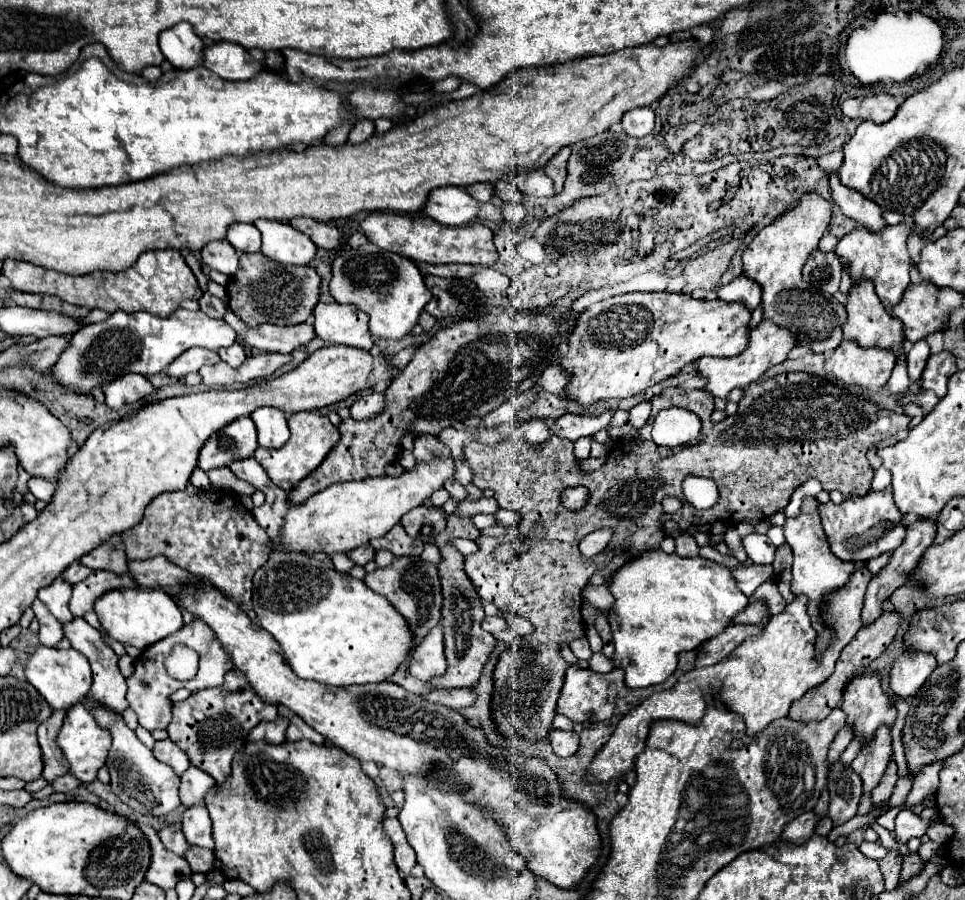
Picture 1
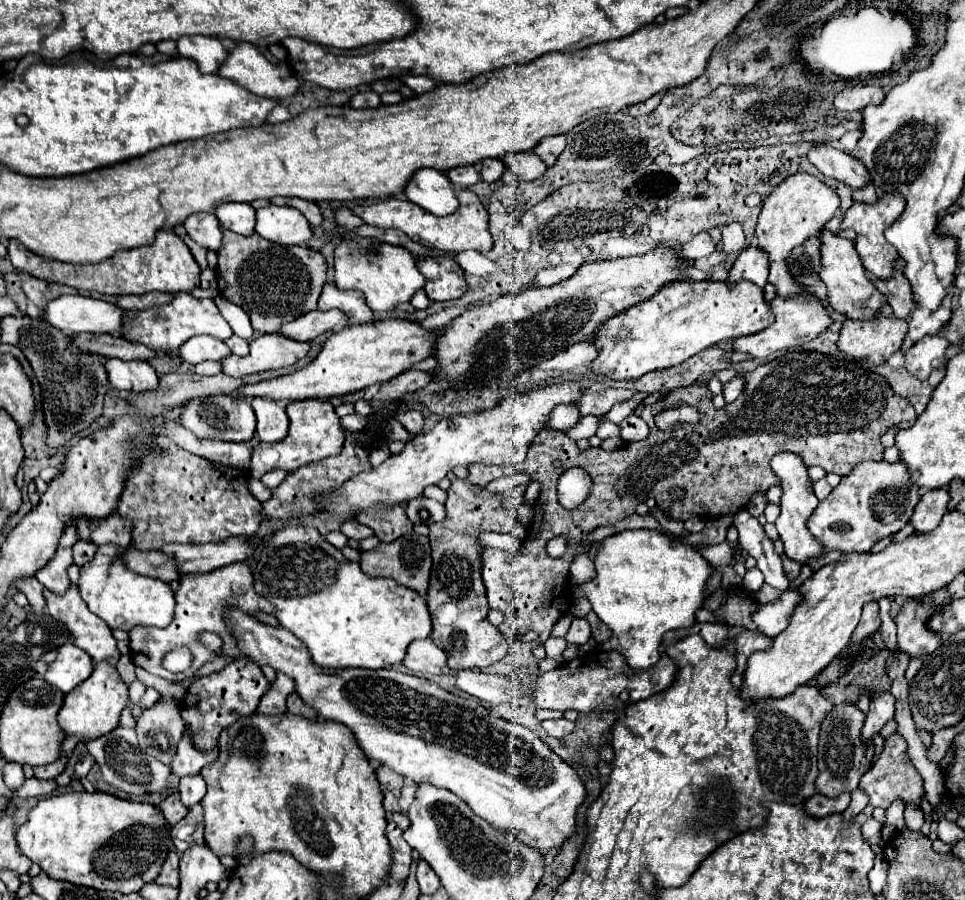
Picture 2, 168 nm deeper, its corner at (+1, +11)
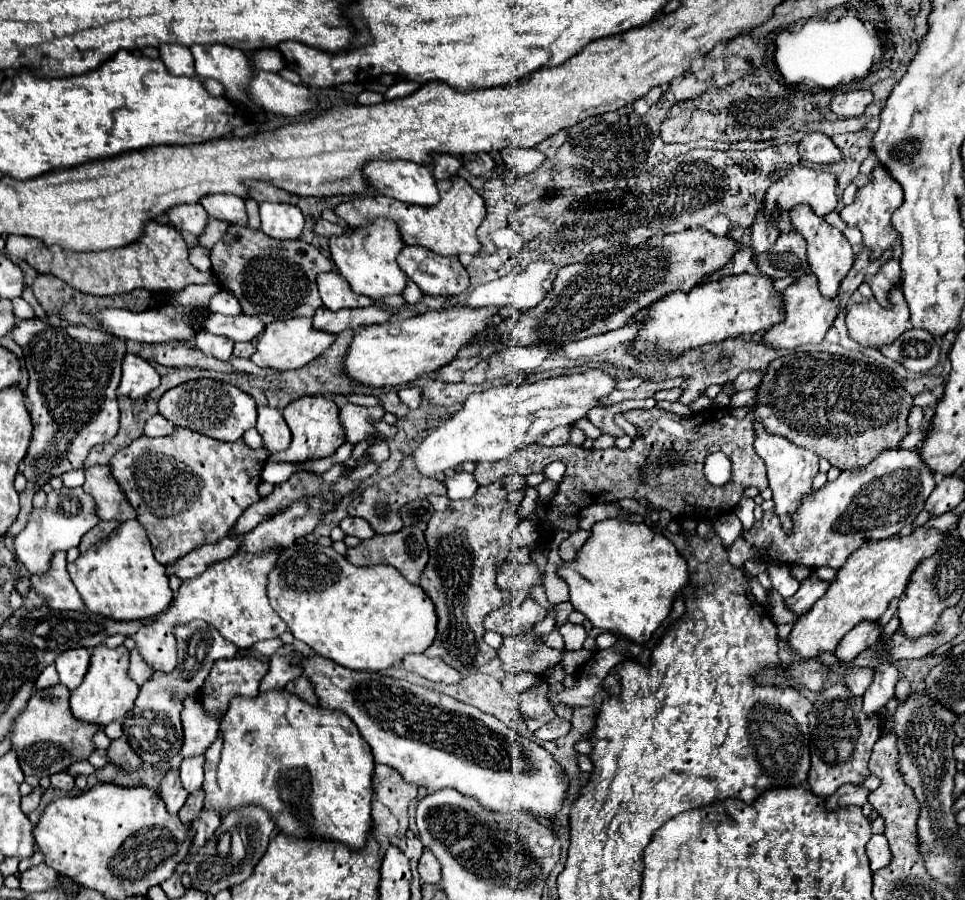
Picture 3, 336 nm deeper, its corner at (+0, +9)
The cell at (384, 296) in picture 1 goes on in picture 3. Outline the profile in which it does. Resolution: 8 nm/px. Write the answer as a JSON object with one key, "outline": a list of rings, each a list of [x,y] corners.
{"outline":[[[376,221],[374,225],[358,227],[354,233],[330,237],[330,253],[334,265],[338,267],[338,273],[348,281],[354,293],[366,295],[376,303],[380,303],[384,297],[400,295],[408,283],[406,273],[402,273],[400,265],[396,263],[402,247],[404,241],[392,221]]]}

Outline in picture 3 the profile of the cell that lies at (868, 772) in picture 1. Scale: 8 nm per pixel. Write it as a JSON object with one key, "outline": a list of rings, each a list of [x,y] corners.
{"outline":[[[882,663],[874,669],[874,678],[863,695],[863,711],[866,715],[880,715],[886,703],[894,697],[894,687],[900,675],[890,663]]]}

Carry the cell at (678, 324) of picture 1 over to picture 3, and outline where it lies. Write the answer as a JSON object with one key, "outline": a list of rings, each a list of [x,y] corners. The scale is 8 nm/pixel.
{"outline":[[[728,275],[720,281],[700,283],[692,291],[674,291],[658,299],[646,315],[638,321],[640,331],[630,345],[634,357],[654,357],[660,361],[678,359],[682,353],[708,345],[720,343],[738,335],[752,335],[766,331],[776,323],[784,321],[782,295],[772,287],[772,279],[766,275]]]}

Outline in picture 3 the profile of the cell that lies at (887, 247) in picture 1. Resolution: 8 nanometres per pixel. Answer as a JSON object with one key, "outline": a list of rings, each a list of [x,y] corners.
{"outline":[[[878,165],[878,167],[874,169],[874,173],[872,173],[870,185],[858,189],[854,203],[848,205],[848,207],[844,207],[844,209],[840,211],[840,217],[842,217],[842,221],[844,221],[848,227],[860,229],[862,239],[864,239],[862,243],[864,243],[864,247],[870,251],[870,261],[880,259],[882,253],[888,251],[888,249],[896,243],[898,235],[894,233],[894,229],[890,229],[890,217],[892,217],[892,213],[902,205],[902,201],[904,201],[904,195],[902,195],[900,185]]]}

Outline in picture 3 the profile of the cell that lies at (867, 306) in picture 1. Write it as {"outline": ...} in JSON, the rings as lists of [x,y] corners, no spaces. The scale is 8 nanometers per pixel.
{"outline":[[[808,205],[794,207],[790,217],[792,217],[792,225],[796,227],[796,231],[806,237],[806,243],[808,243],[808,261],[810,261],[812,273],[818,277],[820,293],[824,297],[828,297],[828,299],[838,297],[842,279],[848,275],[850,265],[854,263],[854,253],[852,253],[850,243],[846,241],[846,237],[836,227],[828,225],[822,217],[814,215],[814,211]]]}

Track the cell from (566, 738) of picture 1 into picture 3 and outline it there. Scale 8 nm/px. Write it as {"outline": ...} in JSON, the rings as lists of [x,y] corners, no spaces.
{"outline":[[[552,719],[550,723],[546,723],[544,727],[540,727],[534,735],[542,741],[552,741],[552,739],[558,739],[558,737],[564,737],[566,733],[570,731],[570,721],[564,721],[564,719]]]}

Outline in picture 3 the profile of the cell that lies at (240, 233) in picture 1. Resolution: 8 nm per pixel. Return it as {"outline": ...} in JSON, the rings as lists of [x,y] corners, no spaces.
{"outline":[[[210,195],[200,201],[200,205],[208,211],[210,217],[232,223],[232,225],[246,225],[248,213],[244,207],[244,199],[234,195]]]}

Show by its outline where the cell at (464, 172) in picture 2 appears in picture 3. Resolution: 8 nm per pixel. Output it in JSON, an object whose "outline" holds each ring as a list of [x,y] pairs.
{"outline":[[[438,155],[434,157],[432,163],[432,175],[440,181],[440,179],[452,179],[462,171],[462,161],[452,157],[452,155]]]}

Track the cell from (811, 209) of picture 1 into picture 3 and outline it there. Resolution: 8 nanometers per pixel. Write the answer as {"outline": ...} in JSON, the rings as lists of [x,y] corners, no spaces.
{"outline":[[[794,167],[790,169],[780,181],[776,181],[764,197],[764,213],[766,215],[776,215],[776,229],[780,233],[794,233],[794,225],[790,221],[790,211],[796,205],[810,205],[816,215],[828,215],[830,211],[836,209],[838,197],[836,197],[836,177],[828,173],[826,169],[808,169],[808,167]]]}

